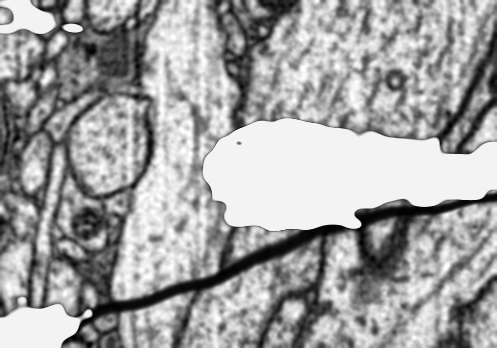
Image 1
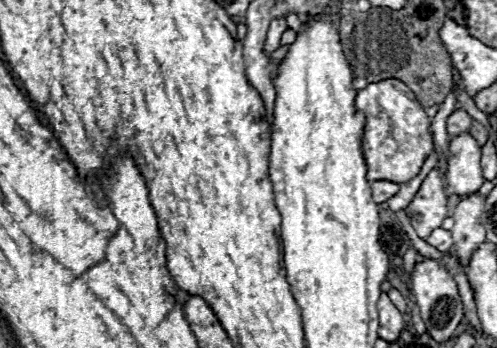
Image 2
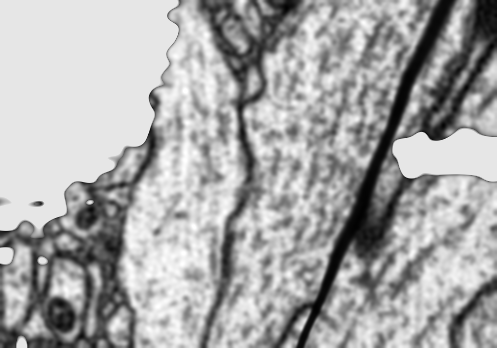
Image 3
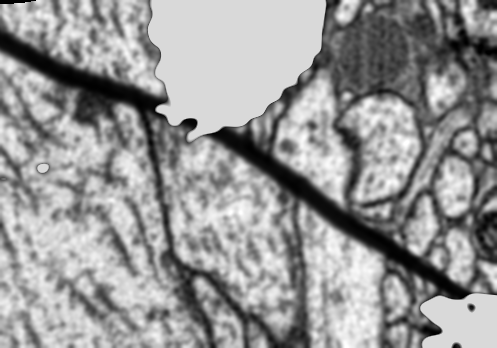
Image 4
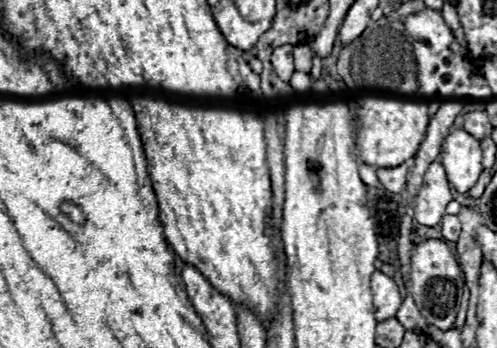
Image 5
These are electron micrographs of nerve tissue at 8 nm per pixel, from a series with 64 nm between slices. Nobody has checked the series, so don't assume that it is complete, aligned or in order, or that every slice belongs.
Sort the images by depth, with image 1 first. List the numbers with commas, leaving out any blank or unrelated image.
1, 3, 2, 4, 5

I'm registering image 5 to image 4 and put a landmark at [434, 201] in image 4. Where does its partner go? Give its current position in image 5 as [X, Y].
[444, 170]

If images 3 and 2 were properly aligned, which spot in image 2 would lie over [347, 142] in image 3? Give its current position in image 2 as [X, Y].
[164, 136]

